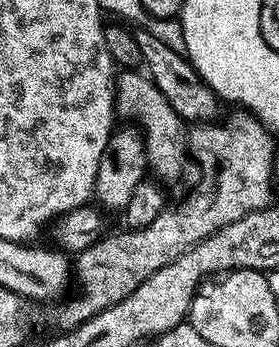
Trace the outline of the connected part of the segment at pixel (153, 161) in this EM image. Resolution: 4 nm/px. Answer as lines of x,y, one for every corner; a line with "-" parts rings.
126,70
117,77
116,112
119,117
138,116
137,123
146,142
149,171
162,182
176,179
182,167
188,164
188,128
148,75
138,70

